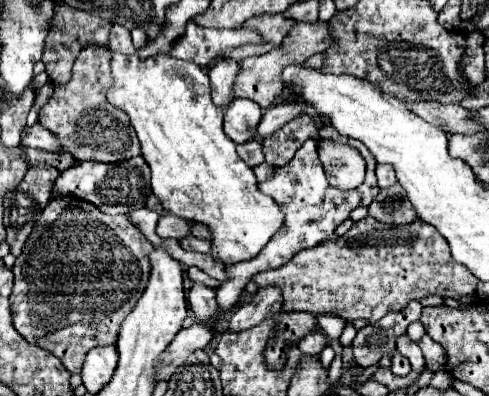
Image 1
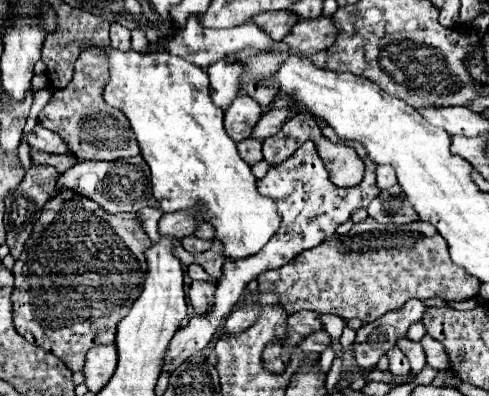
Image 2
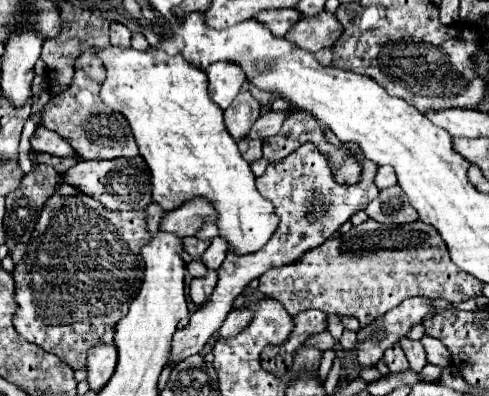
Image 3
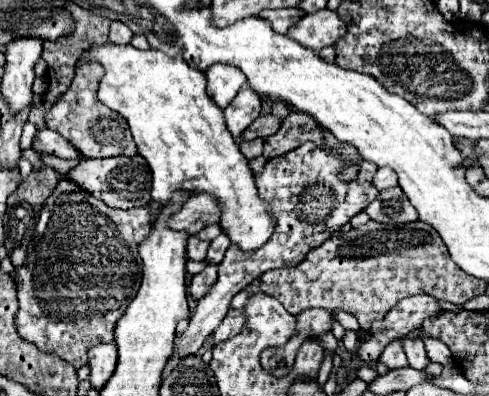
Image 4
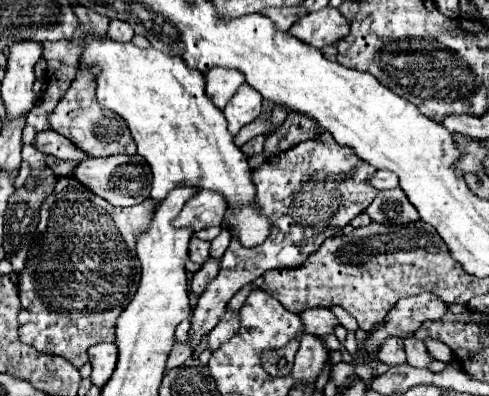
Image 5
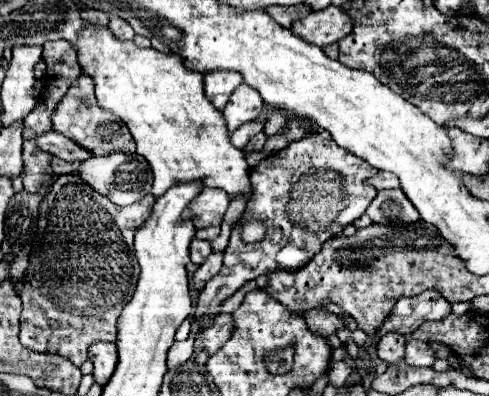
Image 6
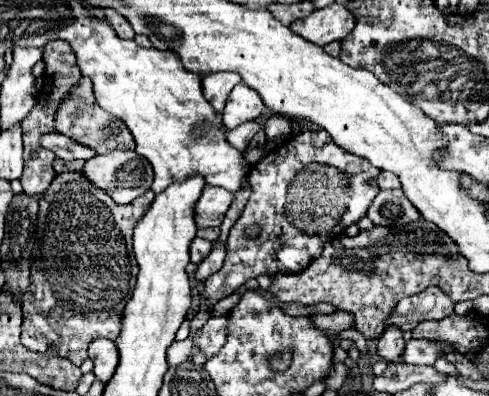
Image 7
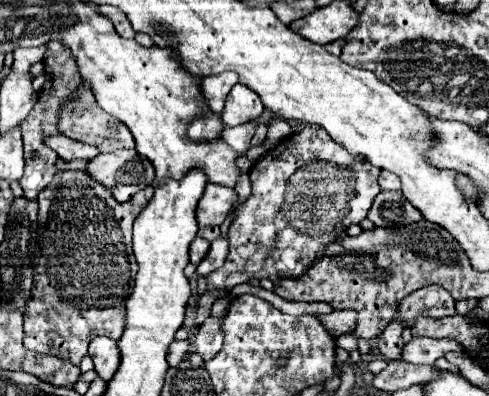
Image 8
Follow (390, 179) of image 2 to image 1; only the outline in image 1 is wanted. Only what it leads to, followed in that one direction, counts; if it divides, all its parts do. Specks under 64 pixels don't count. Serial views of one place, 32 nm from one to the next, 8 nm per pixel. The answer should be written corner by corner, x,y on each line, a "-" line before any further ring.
378,164
376,166
376,176
378,176
378,186
380,188
388,188
388,186
396,184
396,174
394,174
394,168
390,164

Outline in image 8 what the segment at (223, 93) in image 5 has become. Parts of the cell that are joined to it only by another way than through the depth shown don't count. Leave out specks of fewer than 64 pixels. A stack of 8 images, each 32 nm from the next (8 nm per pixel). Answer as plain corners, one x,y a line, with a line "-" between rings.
220,72
220,74
212,74
208,78
202,78
202,94
204,94
208,106
212,108
212,112
222,114
226,96
236,82
238,82
236,72

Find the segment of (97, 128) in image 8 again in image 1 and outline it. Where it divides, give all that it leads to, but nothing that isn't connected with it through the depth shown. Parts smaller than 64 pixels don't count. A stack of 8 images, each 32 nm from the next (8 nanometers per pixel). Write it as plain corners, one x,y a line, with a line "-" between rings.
86,46
74,62
70,82
54,86
52,98
40,108
38,122
46,130
54,132
64,152
72,154
76,160
118,164
140,154
140,142
128,120
128,114
106,100
106,92
112,86
110,58
112,52
106,46

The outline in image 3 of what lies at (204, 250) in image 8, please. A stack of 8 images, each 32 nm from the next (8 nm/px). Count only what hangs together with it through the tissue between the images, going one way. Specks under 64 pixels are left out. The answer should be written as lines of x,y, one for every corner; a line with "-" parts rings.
184,238
184,250
190,254
190,256
200,256
206,248
210,246
210,242
204,242
204,240
198,240
198,238

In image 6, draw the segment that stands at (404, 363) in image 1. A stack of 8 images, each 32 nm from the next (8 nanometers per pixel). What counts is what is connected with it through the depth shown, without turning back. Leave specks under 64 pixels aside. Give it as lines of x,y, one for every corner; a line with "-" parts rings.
386,334
376,346
376,354
386,364
396,364
404,360
404,336
402,334

